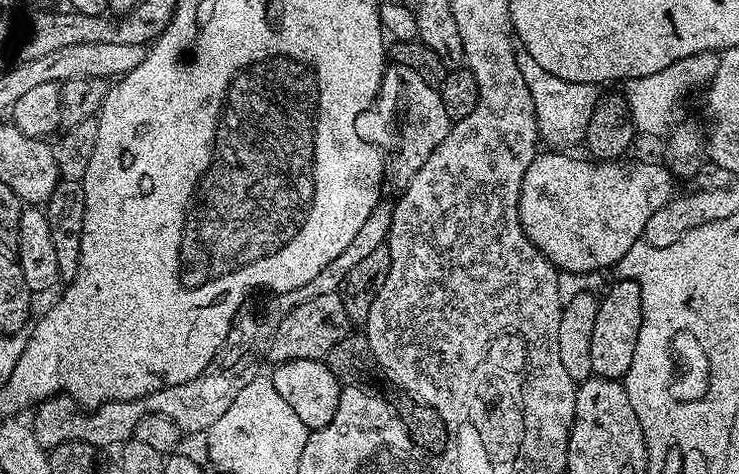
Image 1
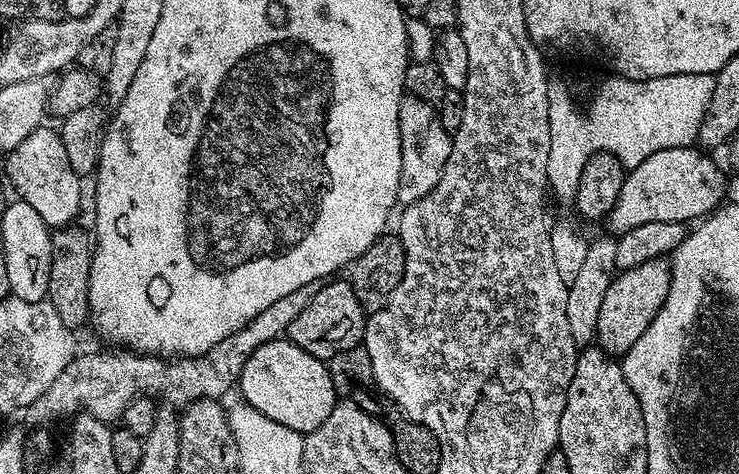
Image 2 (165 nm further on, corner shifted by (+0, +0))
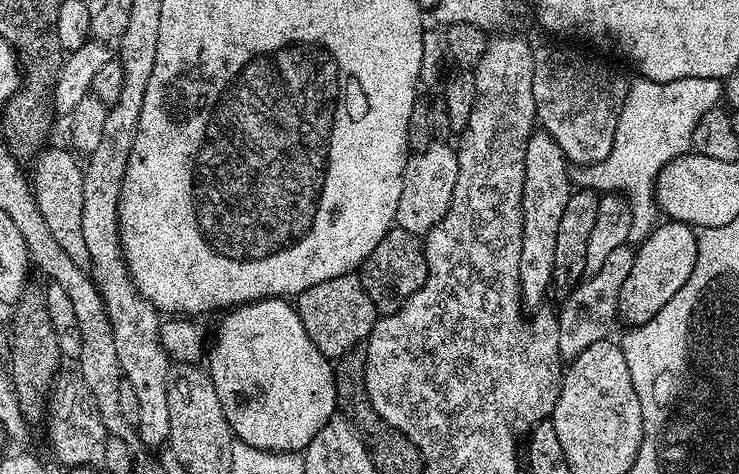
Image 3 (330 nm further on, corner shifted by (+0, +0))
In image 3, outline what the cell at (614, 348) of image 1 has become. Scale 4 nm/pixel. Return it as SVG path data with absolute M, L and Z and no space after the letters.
M670 219L657 223L651 234L635 249L630 274L626 274L626 282L622 282L622 290L618 294L616 310L619 319L625 320L625 325L628 326L650 322L650 318L654 318L654 314L658 314L658 310L662 310L662 306L666 306L666 302L670 302L670 298L674 298L674 294L678 294L678 290L686 286L690 274L694 274L694 262L697 258L698 232L693 225Z

